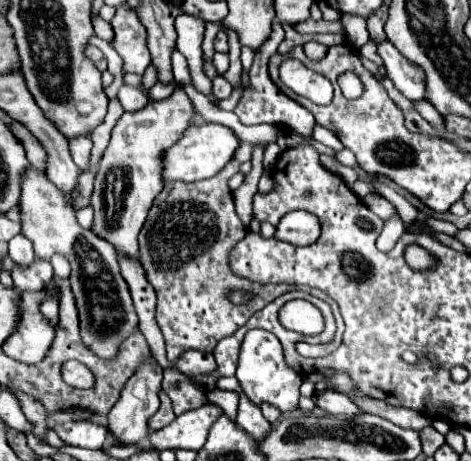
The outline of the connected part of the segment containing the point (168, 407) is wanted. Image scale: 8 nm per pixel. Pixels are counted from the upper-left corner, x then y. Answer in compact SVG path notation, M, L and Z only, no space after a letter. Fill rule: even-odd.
M160 390L160 410L150 418L150 422L148 422L148 426L150 426L150 430L158 430L158 428L164 428L164 426L168 426L174 418L176 418L176 414L174 414L174 410L172 410L172 402L170 402L170 398L168 398L168 394L164 392L164 390Z

